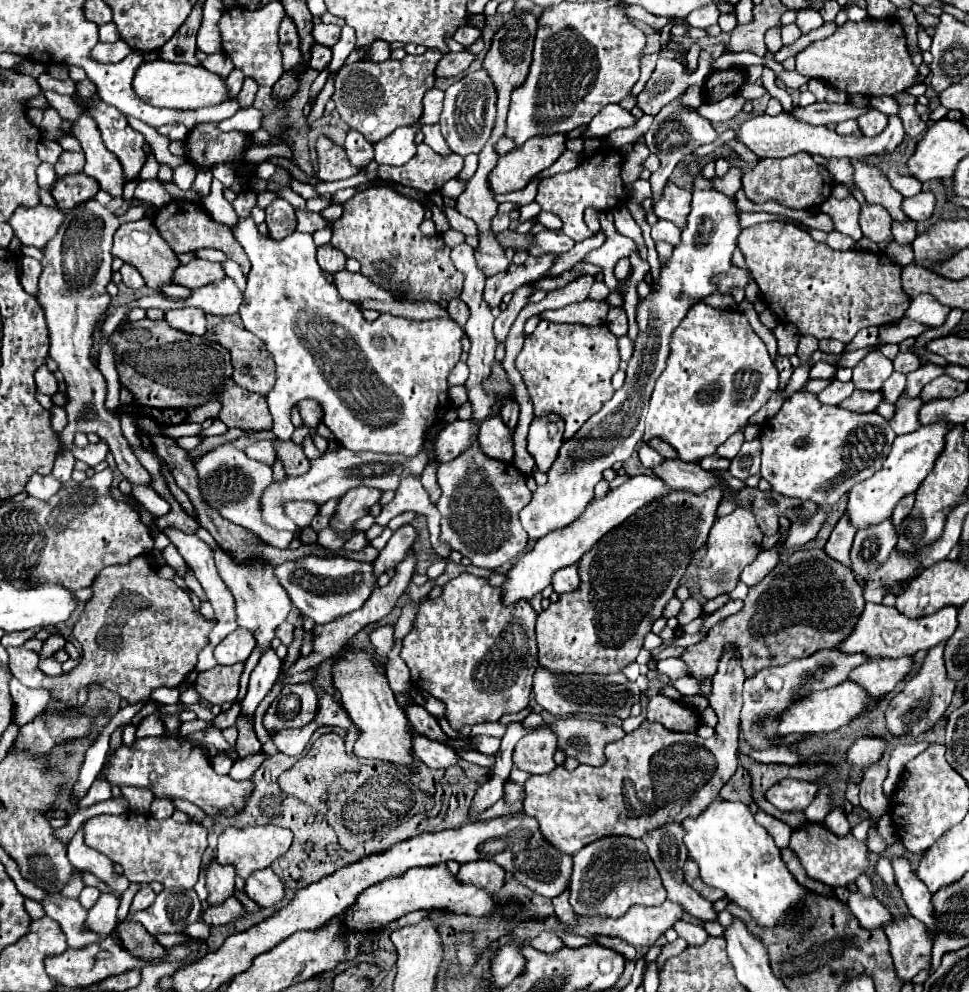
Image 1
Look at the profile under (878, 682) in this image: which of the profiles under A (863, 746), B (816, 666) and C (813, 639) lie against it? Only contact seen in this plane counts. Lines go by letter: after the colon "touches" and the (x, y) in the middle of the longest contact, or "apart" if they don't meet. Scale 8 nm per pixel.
A: apart
B: touches (854, 667)
C: apart

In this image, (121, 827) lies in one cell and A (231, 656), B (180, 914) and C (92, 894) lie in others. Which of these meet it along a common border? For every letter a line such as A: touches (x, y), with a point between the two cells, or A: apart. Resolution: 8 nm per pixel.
A: apart
B: touches (178, 887)
C: apart

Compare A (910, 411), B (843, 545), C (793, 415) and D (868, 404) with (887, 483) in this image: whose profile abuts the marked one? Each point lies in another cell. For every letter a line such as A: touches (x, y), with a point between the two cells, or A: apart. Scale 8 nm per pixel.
A: touches (909, 432)
B: touches (850, 523)
C: touches (878, 469)
D: apart

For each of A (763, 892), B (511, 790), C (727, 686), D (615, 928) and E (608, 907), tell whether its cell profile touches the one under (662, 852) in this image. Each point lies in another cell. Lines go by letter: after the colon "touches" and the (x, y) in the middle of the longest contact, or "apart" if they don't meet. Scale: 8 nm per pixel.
A: touches (683, 841)
B: apart
C: touches (659, 828)
D: touches (677, 903)
E: touches (655, 867)

